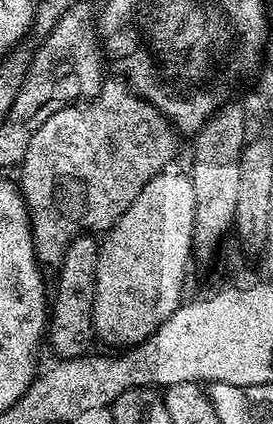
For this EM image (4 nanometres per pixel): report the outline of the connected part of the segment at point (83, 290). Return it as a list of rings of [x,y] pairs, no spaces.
[[[93,234],[76,236],[66,247],[62,264],[56,269],[58,292],[52,295],[52,312],[48,321],[48,343],[58,354],[59,360],[79,359],[81,355],[91,354],[96,334],[93,325],[93,303],[96,293],[96,267],[99,240]]]

